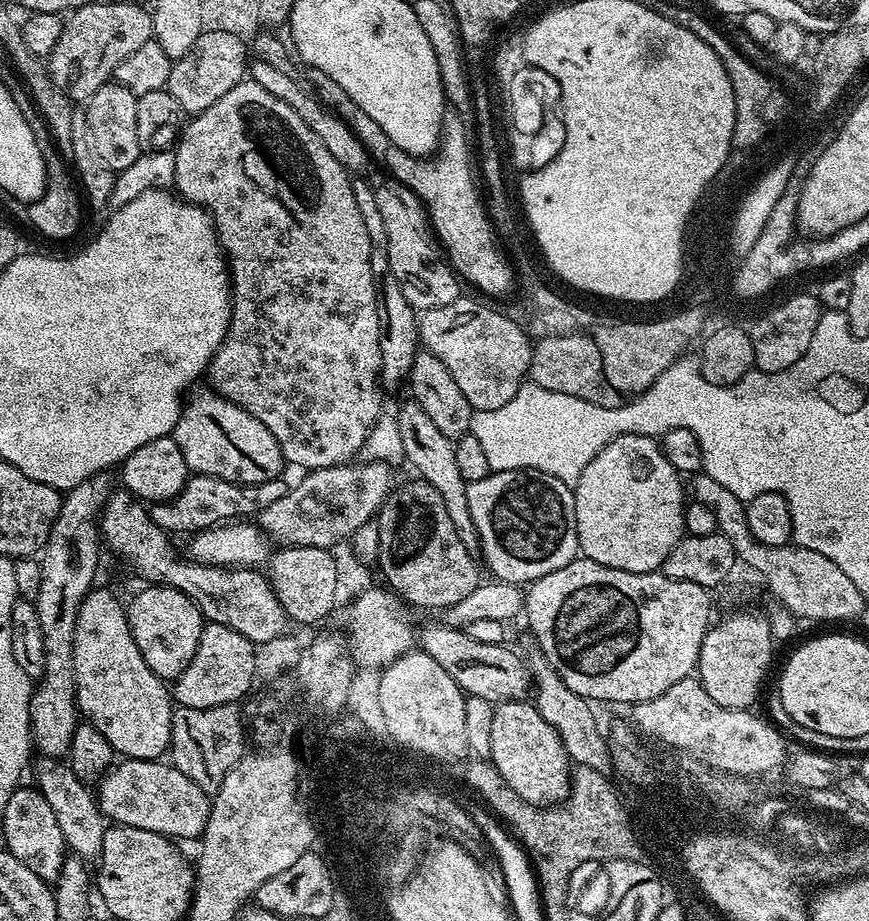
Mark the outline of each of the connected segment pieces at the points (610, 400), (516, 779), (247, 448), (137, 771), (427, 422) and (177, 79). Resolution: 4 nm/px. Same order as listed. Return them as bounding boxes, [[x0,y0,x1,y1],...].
[[528,330,622,408],[490,700,570,808],[171,387,286,484],[96,759,210,840],[394,402,480,557],[166,30,250,114]]

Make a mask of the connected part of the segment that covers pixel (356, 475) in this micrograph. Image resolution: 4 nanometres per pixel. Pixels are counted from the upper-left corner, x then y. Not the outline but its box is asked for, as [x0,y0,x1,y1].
[258,462,394,549]

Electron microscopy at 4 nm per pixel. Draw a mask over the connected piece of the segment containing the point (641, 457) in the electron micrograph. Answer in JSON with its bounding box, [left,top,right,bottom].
[574,432,686,572]

